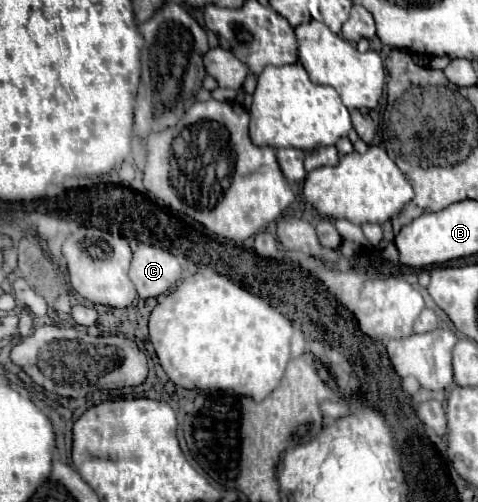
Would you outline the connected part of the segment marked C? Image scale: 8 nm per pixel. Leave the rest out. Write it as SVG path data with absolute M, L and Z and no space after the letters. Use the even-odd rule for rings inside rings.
M139 243L133 251L129 277L141 299L167 293L181 275L181 265L175 255L165 249Z

